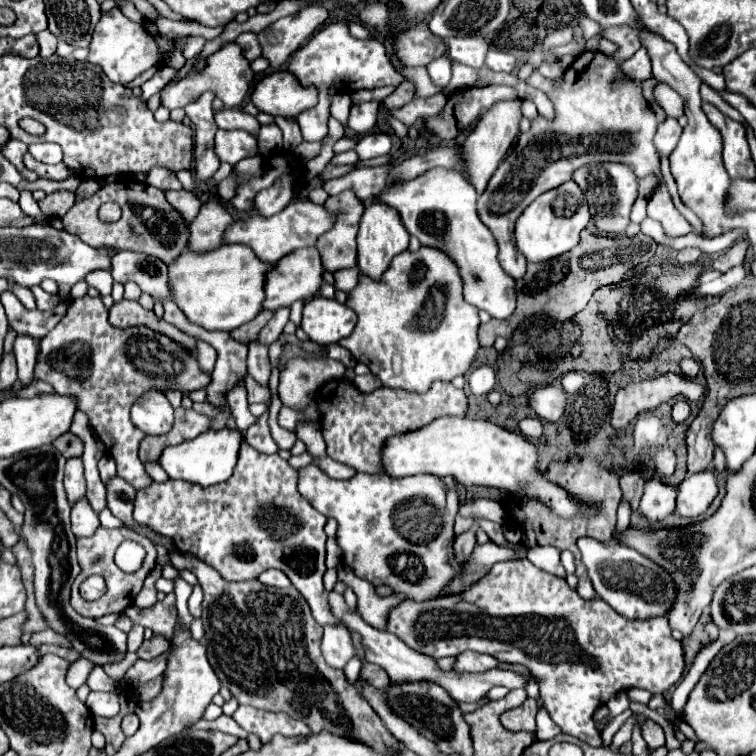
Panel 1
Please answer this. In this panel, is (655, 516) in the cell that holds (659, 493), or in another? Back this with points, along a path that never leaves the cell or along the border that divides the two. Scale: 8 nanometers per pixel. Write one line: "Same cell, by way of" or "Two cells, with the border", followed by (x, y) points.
Same cell, by way of (662, 508)

